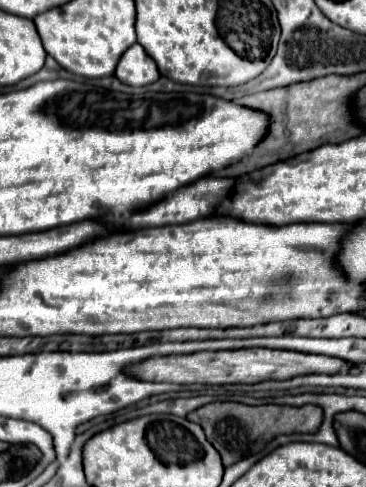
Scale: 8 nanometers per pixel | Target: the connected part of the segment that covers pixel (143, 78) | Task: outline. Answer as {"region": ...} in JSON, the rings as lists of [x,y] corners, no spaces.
{"region":[[[140,44],[130,46],[122,54],[114,76],[128,86],[148,86],[160,78],[156,62],[144,52]]]}

